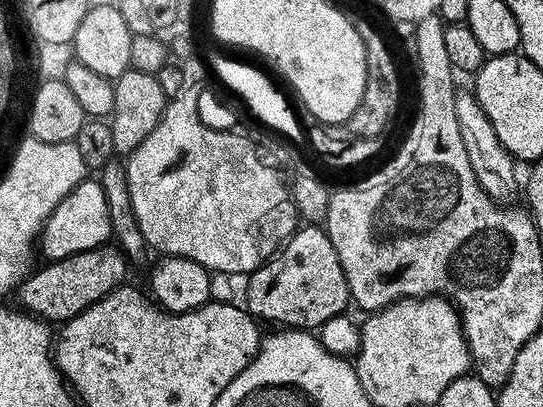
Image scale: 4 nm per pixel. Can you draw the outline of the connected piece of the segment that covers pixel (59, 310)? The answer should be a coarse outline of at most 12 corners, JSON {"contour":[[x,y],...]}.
{"contour":[[104,246],[36,267],[20,305],[66,322],[126,281],[129,261]]}

